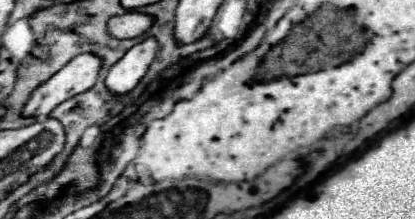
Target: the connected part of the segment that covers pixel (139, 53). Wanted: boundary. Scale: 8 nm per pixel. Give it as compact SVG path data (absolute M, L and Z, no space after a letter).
M147 38L141 44L127 50L127 54L109 70L109 74L105 78L107 90L113 96L129 94L141 82L145 72L149 70L151 62L155 58L157 46L159 44L155 38Z

